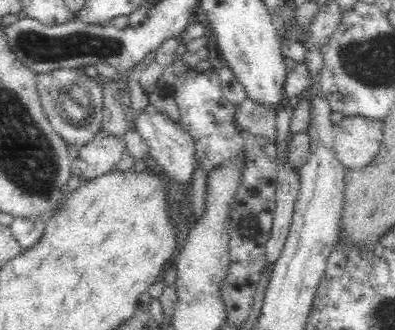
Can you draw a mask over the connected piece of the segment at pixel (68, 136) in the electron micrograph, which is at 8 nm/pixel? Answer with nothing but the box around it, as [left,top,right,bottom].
[34,67,104,149]

